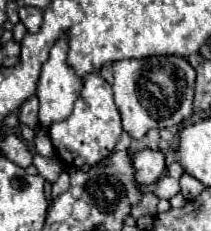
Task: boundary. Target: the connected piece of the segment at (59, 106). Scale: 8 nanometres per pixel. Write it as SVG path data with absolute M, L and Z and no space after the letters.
M61 37L51 49L37 83L39 123L45 129L71 115L73 103L83 87L83 81L65 63L65 53L67 53L67 39Z

